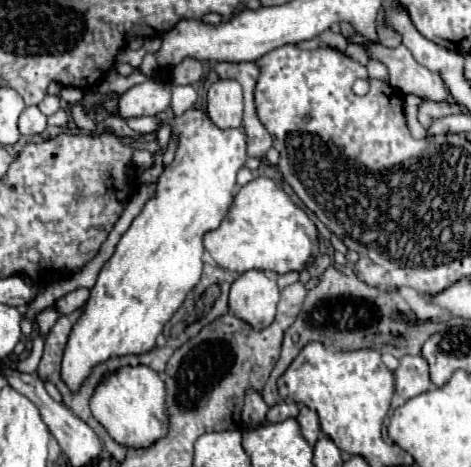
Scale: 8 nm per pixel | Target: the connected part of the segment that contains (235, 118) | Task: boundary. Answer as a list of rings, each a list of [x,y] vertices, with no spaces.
[[[218,80],[208,90],[208,116],[222,128],[242,128],[242,86],[234,80]]]

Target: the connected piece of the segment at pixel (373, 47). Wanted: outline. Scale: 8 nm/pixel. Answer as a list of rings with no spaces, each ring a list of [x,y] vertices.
[[[354,34],[350,40],[368,48],[368,54],[388,66],[390,86],[402,94],[414,94],[422,100],[432,100],[438,104],[448,102],[448,90],[442,78],[424,66],[420,66],[406,46],[386,48],[382,44],[368,44],[366,38]]]

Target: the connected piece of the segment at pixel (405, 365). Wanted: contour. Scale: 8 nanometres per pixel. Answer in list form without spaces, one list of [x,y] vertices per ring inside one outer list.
[[[406,354],[400,358],[400,366],[394,372],[396,378],[396,394],[404,400],[410,400],[430,388],[430,372],[424,356]]]

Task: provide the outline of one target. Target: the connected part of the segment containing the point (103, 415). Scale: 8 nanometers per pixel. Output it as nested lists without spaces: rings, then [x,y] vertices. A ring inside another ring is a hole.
[[[126,366],[108,376],[96,388],[90,408],[108,434],[126,448],[150,448],[154,442],[164,438],[170,428],[170,418],[166,414],[166,384],[148,366]]]

